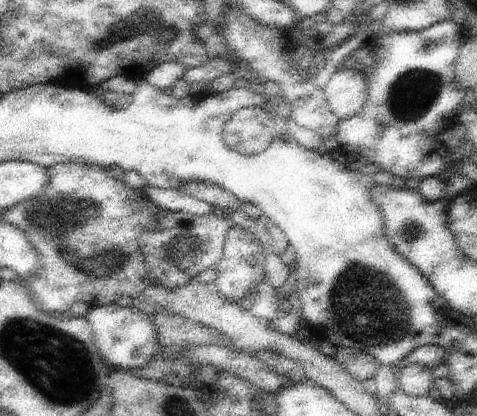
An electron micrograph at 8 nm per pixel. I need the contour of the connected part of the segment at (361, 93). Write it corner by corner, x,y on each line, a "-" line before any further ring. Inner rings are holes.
344,62
343,66
330,78
324,90
327,102
339,121
356,116
368,98
367,80
363,72
345,68

